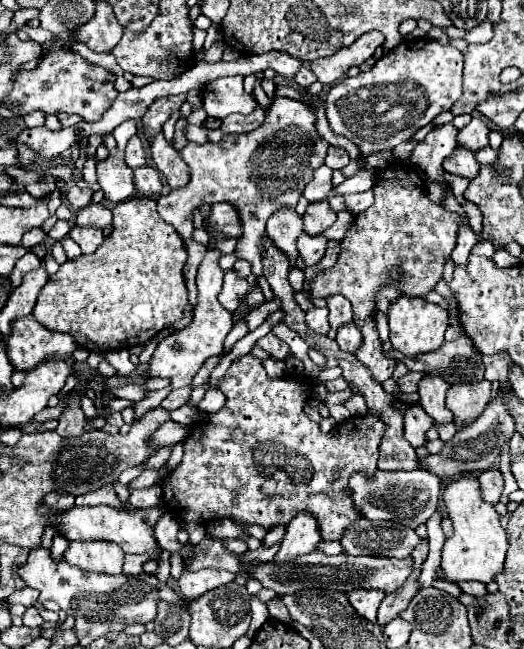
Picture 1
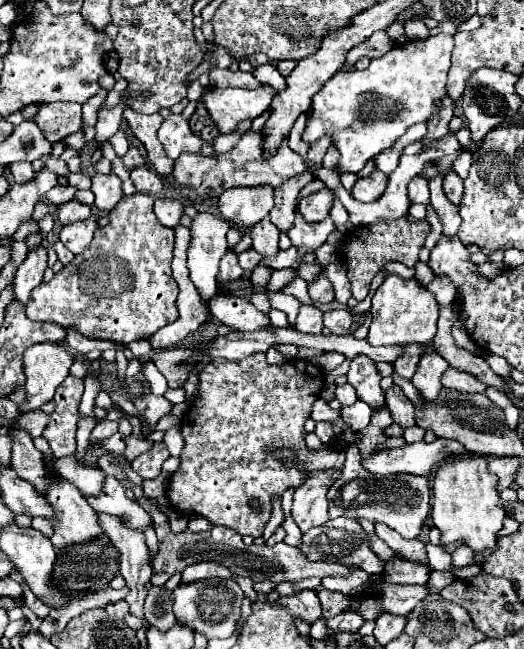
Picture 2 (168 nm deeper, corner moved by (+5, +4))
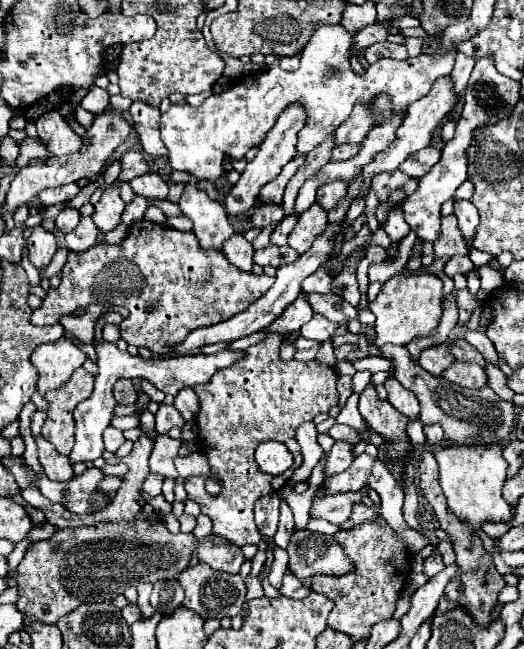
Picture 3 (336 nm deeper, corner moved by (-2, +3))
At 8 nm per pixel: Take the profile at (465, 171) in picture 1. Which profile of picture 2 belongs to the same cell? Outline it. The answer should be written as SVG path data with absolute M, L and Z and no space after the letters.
M449 168L449 174L445 174L445 178L443 178L443 190L453 204L459 204L459 200L463 196L463 180L455 174L453 168Z

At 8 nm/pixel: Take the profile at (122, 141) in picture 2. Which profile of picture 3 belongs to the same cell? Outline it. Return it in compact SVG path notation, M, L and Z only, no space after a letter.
M118 161L110 163L110 165L106 167L106 171L104 171L104 179L102 179L100 189L106 189L106 187L114 185L114 181L118 179L118 173L120 173L120 163L118 163Z

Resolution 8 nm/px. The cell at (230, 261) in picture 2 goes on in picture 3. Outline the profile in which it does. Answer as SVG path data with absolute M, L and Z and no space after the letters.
M234 233L232 239L224 241L222 251L228 257L228 261L234 263L240 271L252 271L252 265L254 265L254 261L252 261L254 247L252 247L250 241L244 239L244 235Z

